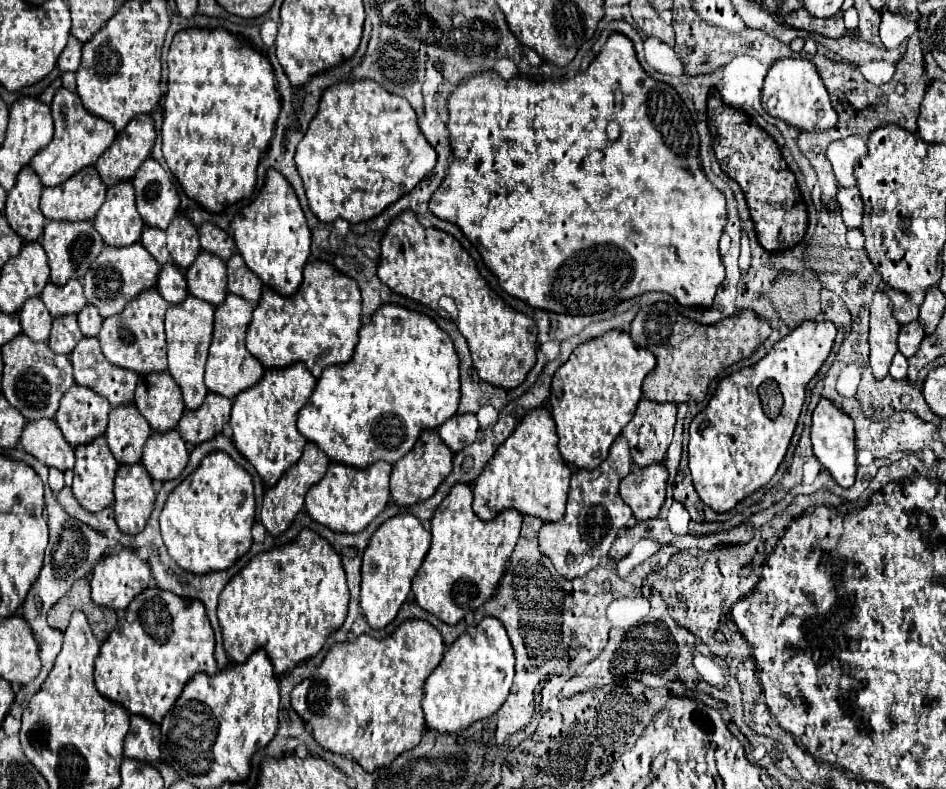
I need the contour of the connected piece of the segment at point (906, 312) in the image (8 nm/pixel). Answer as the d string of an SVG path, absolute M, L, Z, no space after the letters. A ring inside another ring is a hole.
M881 284L879 290L885 292L885 294L891 298L891 302L893 302L893 316L895 316L895 320L897 320L899 324L909 324L909 322L917 320L917 316L919 316L919 308L909 306L907 300L905 300L905 296L903 296L901 292L891 290L891 288L885 286L885 284Z

